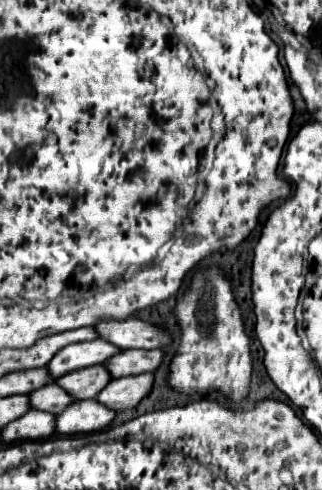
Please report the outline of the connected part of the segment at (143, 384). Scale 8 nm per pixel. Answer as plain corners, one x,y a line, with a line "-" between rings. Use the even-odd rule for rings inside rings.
154,373
112,379
100,391
100,395
96,399
114,411
134,409
150,393
152,383
154,383

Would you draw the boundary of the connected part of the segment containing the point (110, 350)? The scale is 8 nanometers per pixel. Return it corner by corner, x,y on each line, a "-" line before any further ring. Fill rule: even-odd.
104,339
72,343
72,345
64,347
62,351
58,351
54,355
54,359
48,363
48,369
54,375
54,379
58,379
58,377
62,377
66,373
72,373
76,369
90,367
90,365
100,365
108,357
118,355
120,351
122,349
118,349
116,345
112,345
110,341
104,341

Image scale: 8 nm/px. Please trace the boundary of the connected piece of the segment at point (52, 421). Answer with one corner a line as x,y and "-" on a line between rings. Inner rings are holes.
32,409
22,419
16,419
6,427
2,427
2,441
4,443
36,441
36,439
48,439
54,433
56,433
56,415

